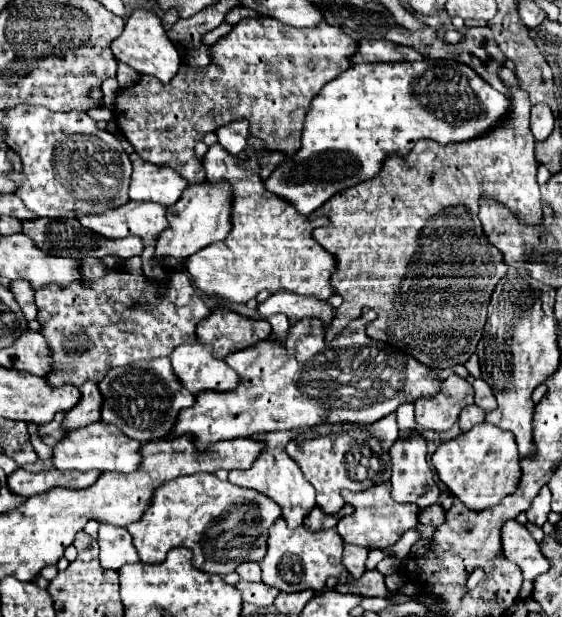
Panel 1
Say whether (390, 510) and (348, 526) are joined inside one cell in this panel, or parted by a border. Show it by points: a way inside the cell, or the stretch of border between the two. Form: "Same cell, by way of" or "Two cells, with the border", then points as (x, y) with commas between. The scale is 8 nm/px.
Same cell, by way of (365, 517)

